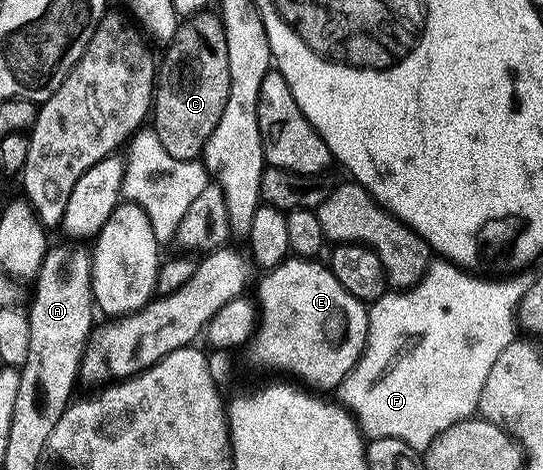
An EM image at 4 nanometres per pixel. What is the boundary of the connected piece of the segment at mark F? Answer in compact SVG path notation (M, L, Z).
M433 261L416 287L387 294L369 307L369 343L365 356L339 388L340 402L361 424L366 440L398 439L407 441L411 449L425 453L447 429L478 414L483 385L491 377L491 368L499 361L503 349L518 338L519 308L527 283L521 277L480 279L477 275L480 274L470 273L455 263Z

